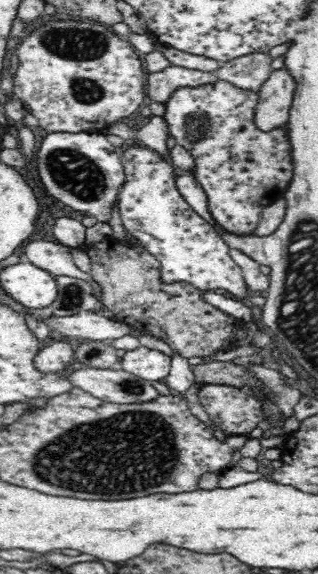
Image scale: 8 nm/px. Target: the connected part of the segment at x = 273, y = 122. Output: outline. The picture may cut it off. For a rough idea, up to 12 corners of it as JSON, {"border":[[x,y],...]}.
{"border":[[277,69],[261,85],[254,121],[259,130],[288,125],[295,79]]}

